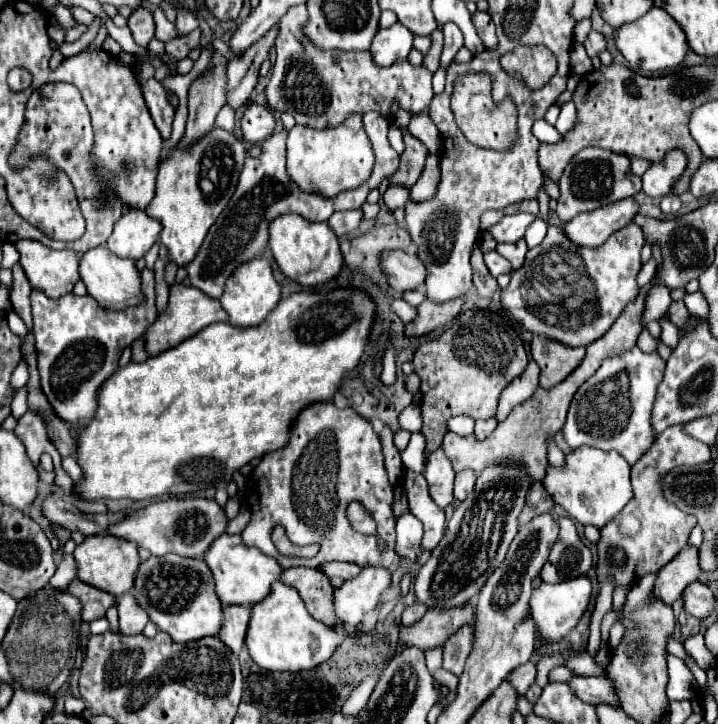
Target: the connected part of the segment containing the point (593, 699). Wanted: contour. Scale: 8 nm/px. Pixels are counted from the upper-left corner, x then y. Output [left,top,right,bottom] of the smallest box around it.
[570,675,620,705]

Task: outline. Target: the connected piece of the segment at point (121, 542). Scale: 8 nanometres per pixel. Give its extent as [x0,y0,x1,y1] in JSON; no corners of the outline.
[74,535,140,595]

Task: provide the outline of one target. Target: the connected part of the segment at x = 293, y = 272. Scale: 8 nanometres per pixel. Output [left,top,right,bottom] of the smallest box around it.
[268,213,342,285]

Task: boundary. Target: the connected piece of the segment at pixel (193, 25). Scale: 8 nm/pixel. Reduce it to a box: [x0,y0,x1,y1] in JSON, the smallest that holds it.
[175,5,198,35]

